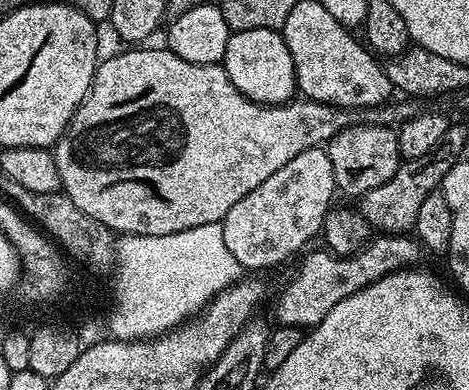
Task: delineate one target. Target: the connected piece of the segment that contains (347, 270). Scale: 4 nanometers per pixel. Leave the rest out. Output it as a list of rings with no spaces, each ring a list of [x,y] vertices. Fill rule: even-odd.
[[[409,234],[403,236],[374,235],[368,244],[350,256],[334,256],[328,250],[320,251],[306,251],[296,261],[298,264],[293,277],[286,282],[285,289],[277,296],[276,323],[278,325],[308,330],[319,323],[332,308],[339,306],[343,298],[351,298],[351,294],[371,286],[371,282],[379,282],[379,278],[387,274],[400,272],[402,268],[414,267],[420,261],[417,259],[423,256],[420,243]]]

